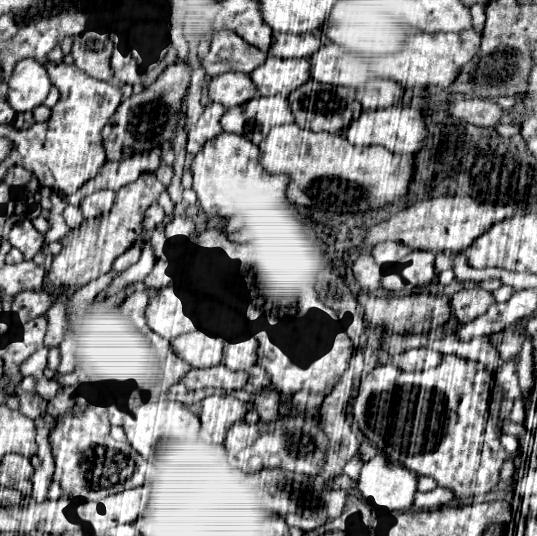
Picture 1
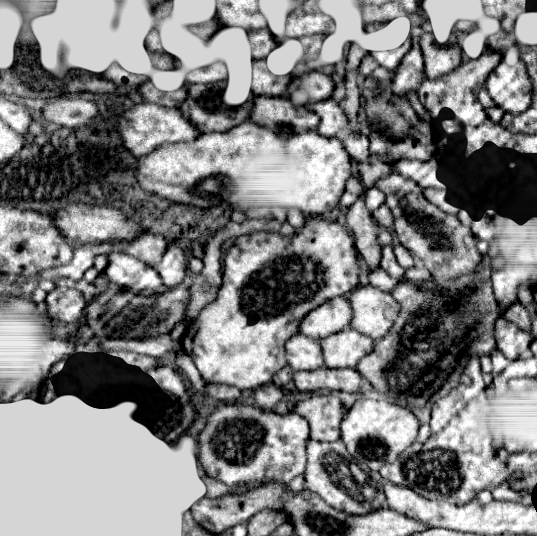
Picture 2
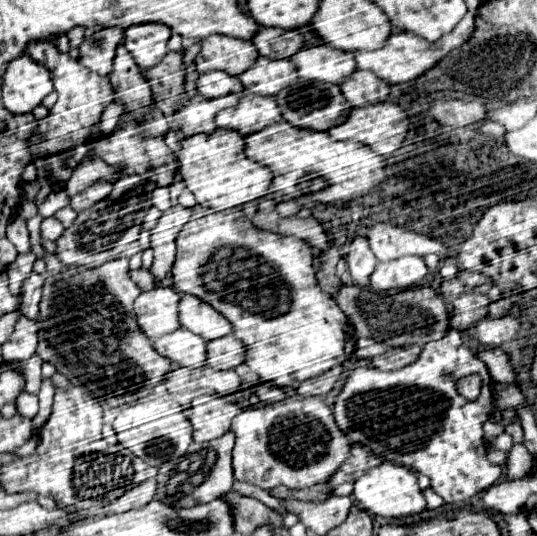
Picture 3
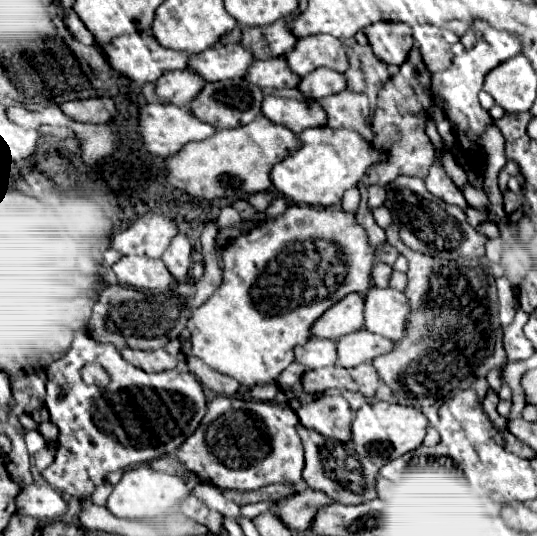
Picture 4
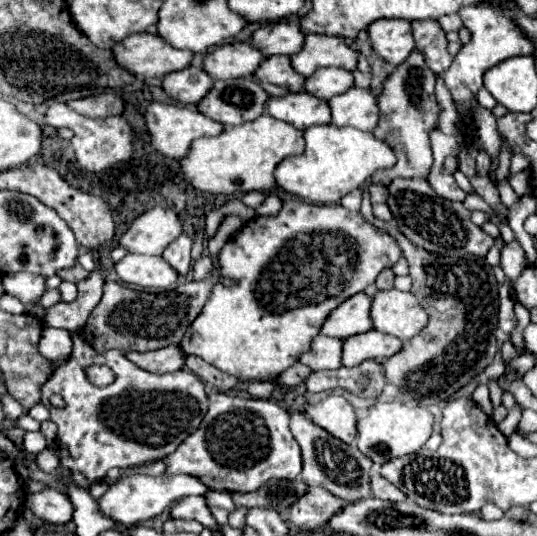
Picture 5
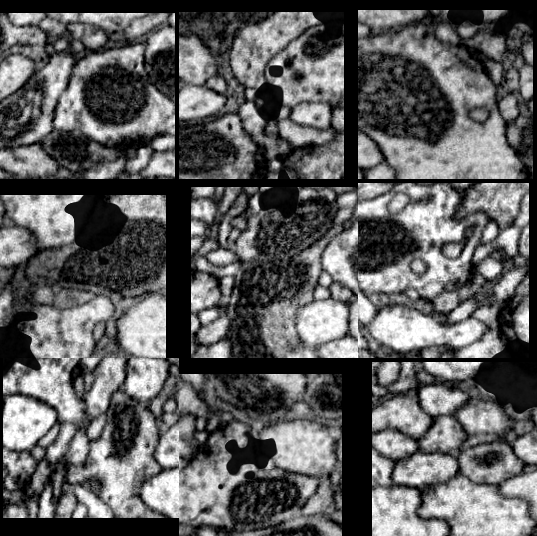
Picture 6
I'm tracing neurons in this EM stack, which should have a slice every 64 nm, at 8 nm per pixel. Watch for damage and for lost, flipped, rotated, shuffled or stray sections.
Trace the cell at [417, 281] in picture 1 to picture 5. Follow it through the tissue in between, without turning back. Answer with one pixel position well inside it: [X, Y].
[145, 271]

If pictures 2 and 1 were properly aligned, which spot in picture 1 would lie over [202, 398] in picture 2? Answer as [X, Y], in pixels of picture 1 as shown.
[334, 398]

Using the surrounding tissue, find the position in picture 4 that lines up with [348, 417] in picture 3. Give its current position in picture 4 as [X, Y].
[188, 417]

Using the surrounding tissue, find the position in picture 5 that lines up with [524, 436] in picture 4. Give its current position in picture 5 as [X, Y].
[524, 436]

